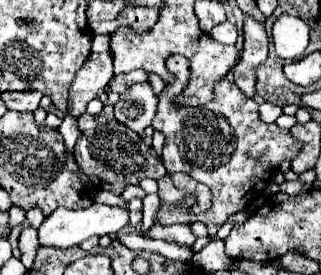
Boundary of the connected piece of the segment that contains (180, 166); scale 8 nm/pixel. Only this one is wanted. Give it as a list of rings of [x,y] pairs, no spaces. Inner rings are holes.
[[[178,54],[170,56],[166,60],[166,66],[170,72],[176,74],[176,82],[166,86],[164,96],[158,104],[158,112],[152,120],[152,128],[164,132],[166,136],[162,162],[168,172],[186,172],[198,182],[204,182],[214,194],[214,206],[206,212],[206,216],[188,216],[186,208],[196,204],[196,198],[177,189],[170,176],[164,176],[158,180],[158,196],[162,198],[162,208],[158,212],[156,222],[190,224],[200,220],[208,226],[210,238],[214,238],[226,218],[236,212],[242,212],[254,198],[258,198],[266,184],[272,180],[274,172],[280,168],[280,162],[292,160],[298,150],[302,150],[302,146],[300,140],[292,138],[290,130],[262,122],[258,116],[258,104],[252,98],[246,98],[240,88],[236,88],[226,78],[216,84],[214,100],[208,106],[178,106],[176,96],[184,92],[184,86],[188,86],[190,66],[188,60]]]

